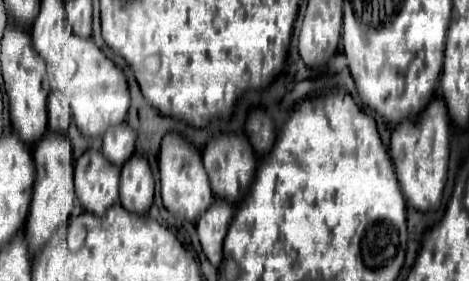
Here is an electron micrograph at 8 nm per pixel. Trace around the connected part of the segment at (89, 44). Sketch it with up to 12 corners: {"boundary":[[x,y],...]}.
{"boundary":[[72,35],[46,64],[76,127],[98,137],[126,119],[124,71]]}

